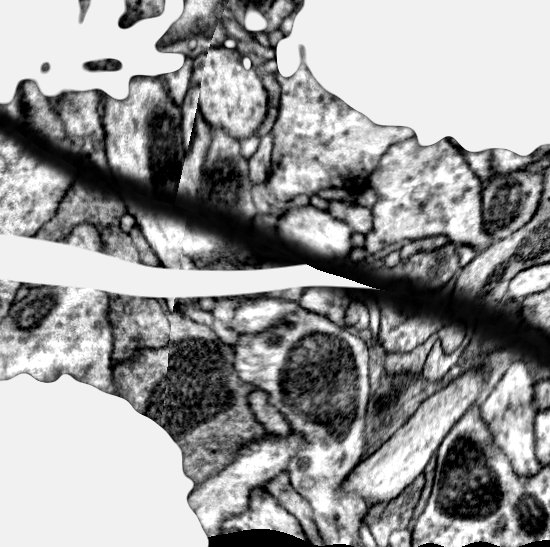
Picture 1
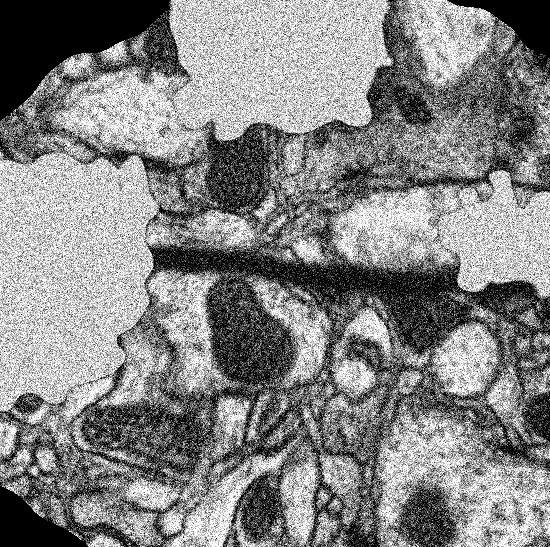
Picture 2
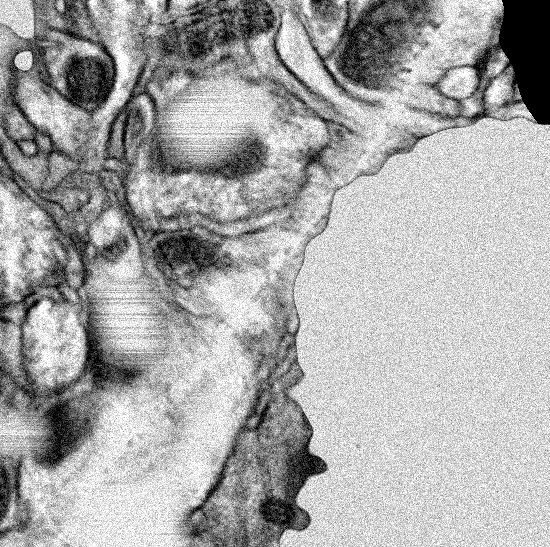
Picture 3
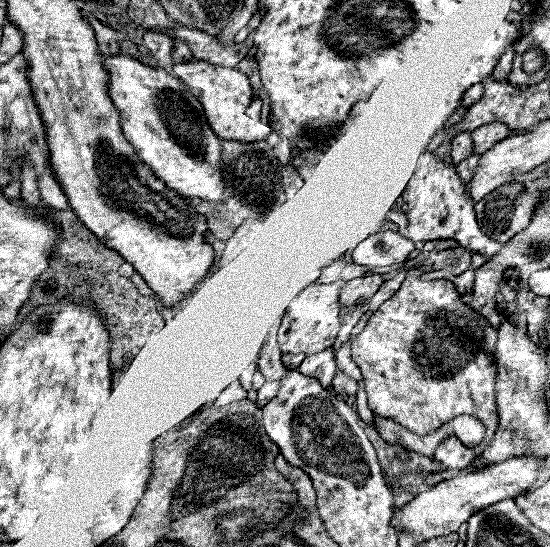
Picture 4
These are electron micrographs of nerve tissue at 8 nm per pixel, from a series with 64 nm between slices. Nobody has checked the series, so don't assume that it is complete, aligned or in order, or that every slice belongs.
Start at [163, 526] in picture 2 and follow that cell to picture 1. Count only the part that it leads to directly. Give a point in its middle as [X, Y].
[525, 283]

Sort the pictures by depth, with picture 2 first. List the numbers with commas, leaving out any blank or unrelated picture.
2, 3, 4, 1

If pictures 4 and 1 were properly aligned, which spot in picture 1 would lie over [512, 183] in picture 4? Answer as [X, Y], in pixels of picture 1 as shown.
[529, 169]

